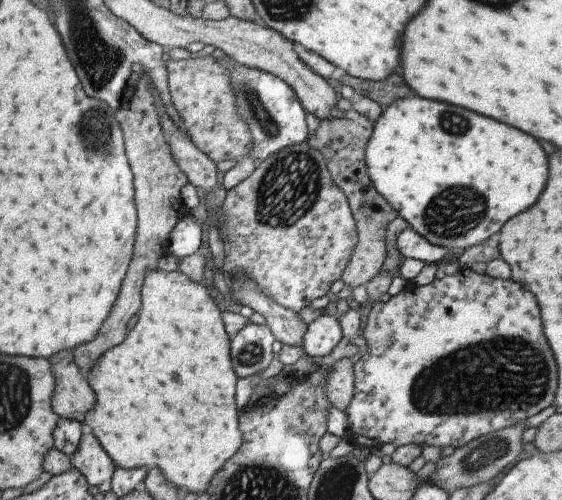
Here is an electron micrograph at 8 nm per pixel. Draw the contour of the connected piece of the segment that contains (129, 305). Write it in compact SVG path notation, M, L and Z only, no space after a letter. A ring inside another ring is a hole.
M142 74L132 76L123 91L120 103L114 110L114 115L123 135L125 154L133 173L133 198L137 222L130 261L120 282L113 306L109 309L105 320L99 325L95 336L73 350L74 363L86 371L100 359L107 349L123 340L128 331L126 330L128 319L136 314L141 306L139 297L145 271L160 267L158 259L166 253L169 233L185 210L179 191L187 183L187 177L174 161L155 108L155 97L147 79Z

